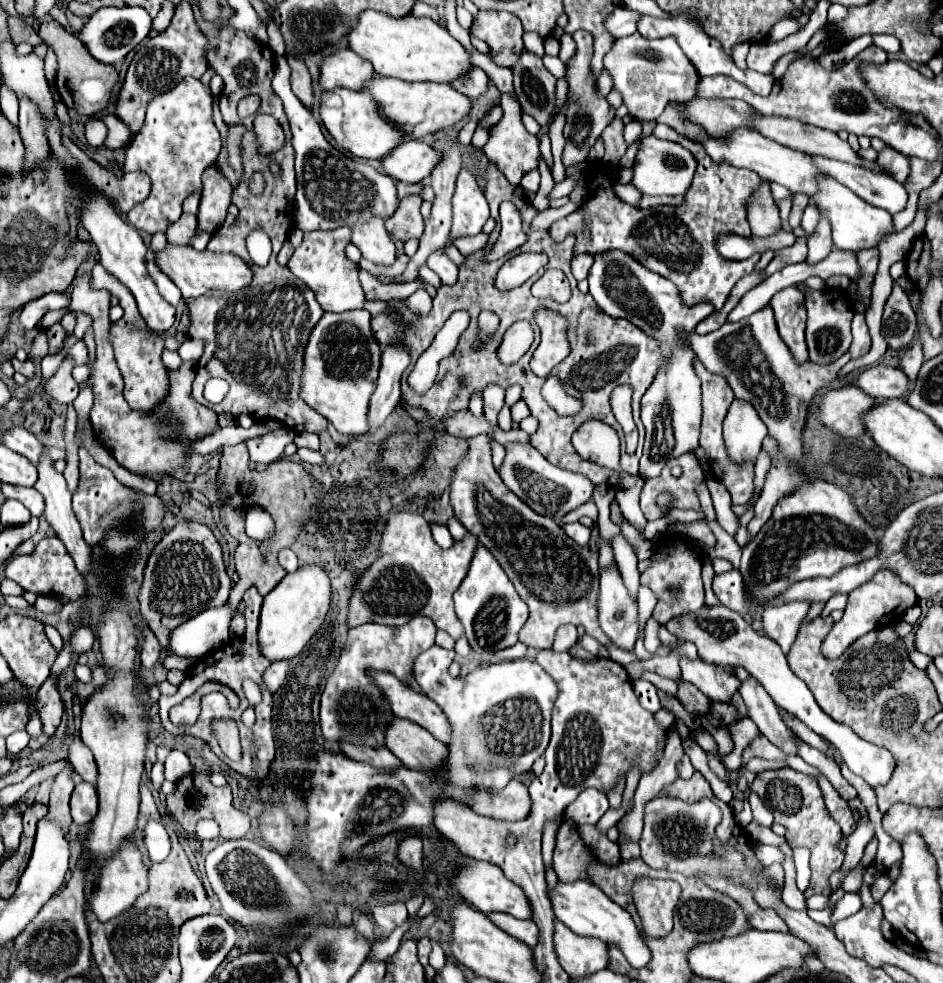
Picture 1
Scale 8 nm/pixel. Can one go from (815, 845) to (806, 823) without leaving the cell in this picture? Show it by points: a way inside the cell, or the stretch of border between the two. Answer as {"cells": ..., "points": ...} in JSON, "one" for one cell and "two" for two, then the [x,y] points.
{"cells":"one","points":[[803,835]]}

